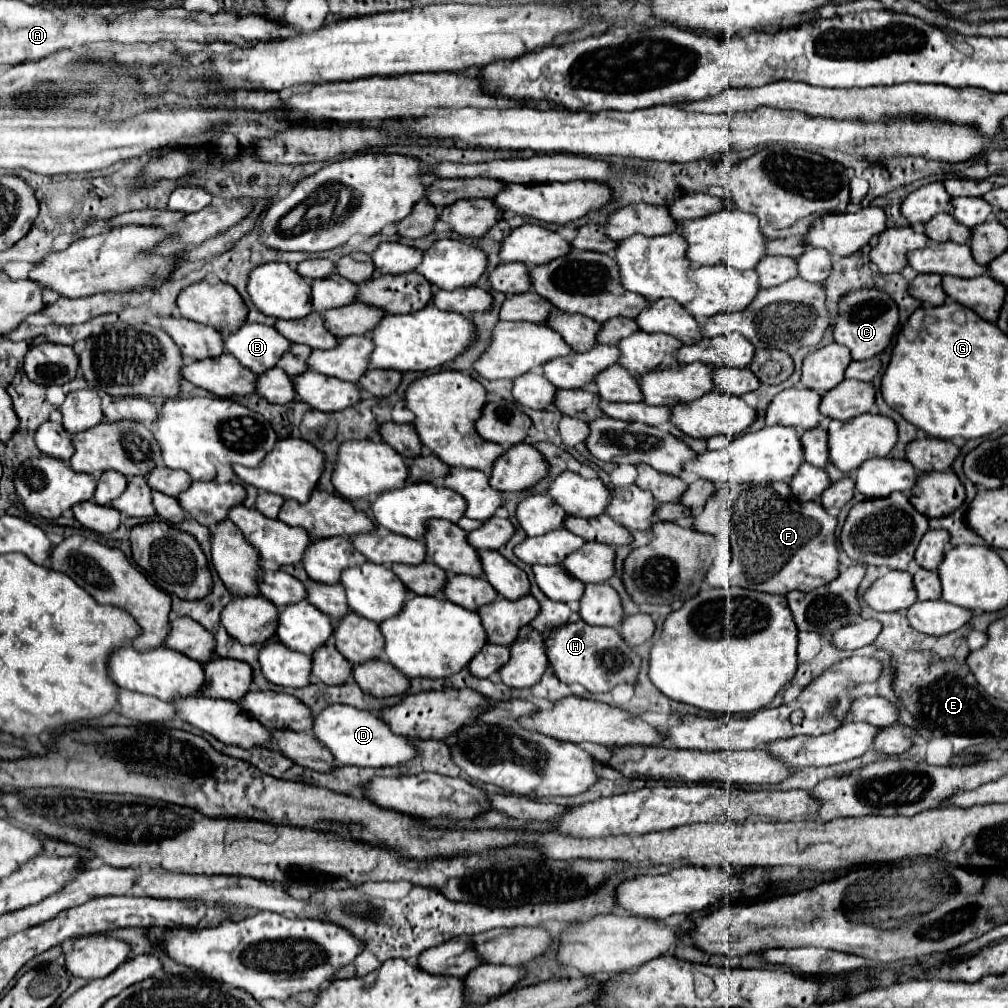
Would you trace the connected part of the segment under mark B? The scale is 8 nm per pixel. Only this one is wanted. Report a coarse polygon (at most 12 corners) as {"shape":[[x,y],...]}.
{"shape":[[250,322],[224,336],[224,350],[254,374],[276,366],[292,342]]}

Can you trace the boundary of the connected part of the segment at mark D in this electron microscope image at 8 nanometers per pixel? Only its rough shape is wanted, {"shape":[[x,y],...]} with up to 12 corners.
{"shape":[[330,704],[312,734],[340,766],[414,756],[376,714]]}

